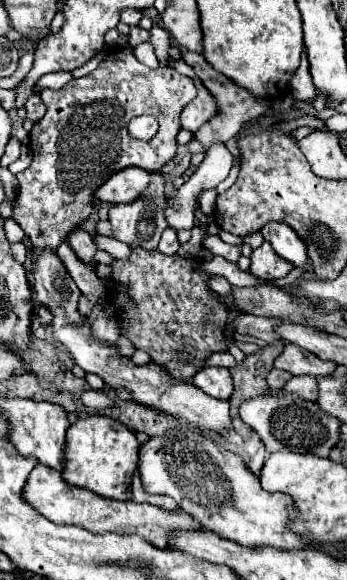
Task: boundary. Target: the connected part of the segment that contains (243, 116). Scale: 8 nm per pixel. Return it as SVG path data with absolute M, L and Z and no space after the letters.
M183 51L183 53L181 53L181 59L187 61L187 63L193 67L195 75L197 75L197 77L203 81L203 85L213 93L213 97L217 99L217 105L219 105L217 117L213 117L213 119L207 121L197 133L193 133L193 137L201 141L203 151L209 151L209 147L215 145L215 143L225 143L225 141L229 141L231 137L235 137L235 135L239 133L241 127L245 127L247 123L251 123L251 121L255 121L257 117L261 117L261 115L265 115L267 111L271 111L273 103L271 103L269 99L255 99L255 97L251 95L251 91L247 91L245 87L239 87L237 83L231 83L231 79L227 79L225 75L219 75L219 73L203 59L203 55L191 53L191 51Z

